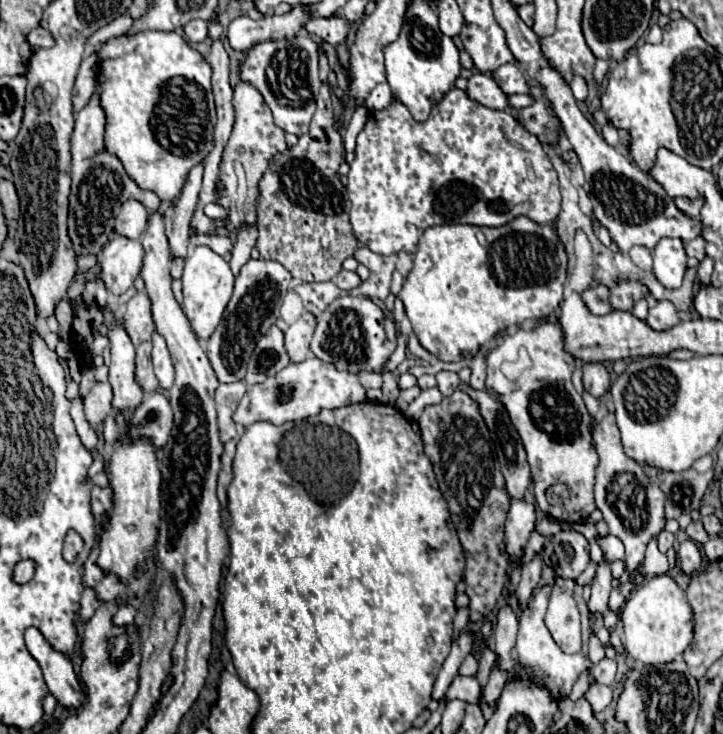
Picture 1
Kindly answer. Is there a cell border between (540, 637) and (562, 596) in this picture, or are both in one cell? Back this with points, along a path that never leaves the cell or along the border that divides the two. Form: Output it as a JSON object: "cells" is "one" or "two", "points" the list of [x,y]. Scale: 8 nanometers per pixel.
{"cells":"two","points":[[552,585],[553,588],[544,620],[546,628],[550,631],[554,642],[566,654],[570,655],[578,652]]}

